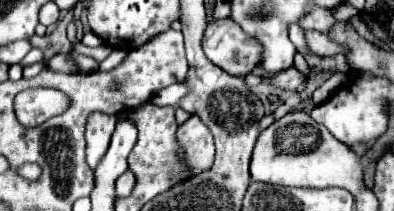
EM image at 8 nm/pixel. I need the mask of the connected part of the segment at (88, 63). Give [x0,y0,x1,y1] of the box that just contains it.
[68,50,99,72]

